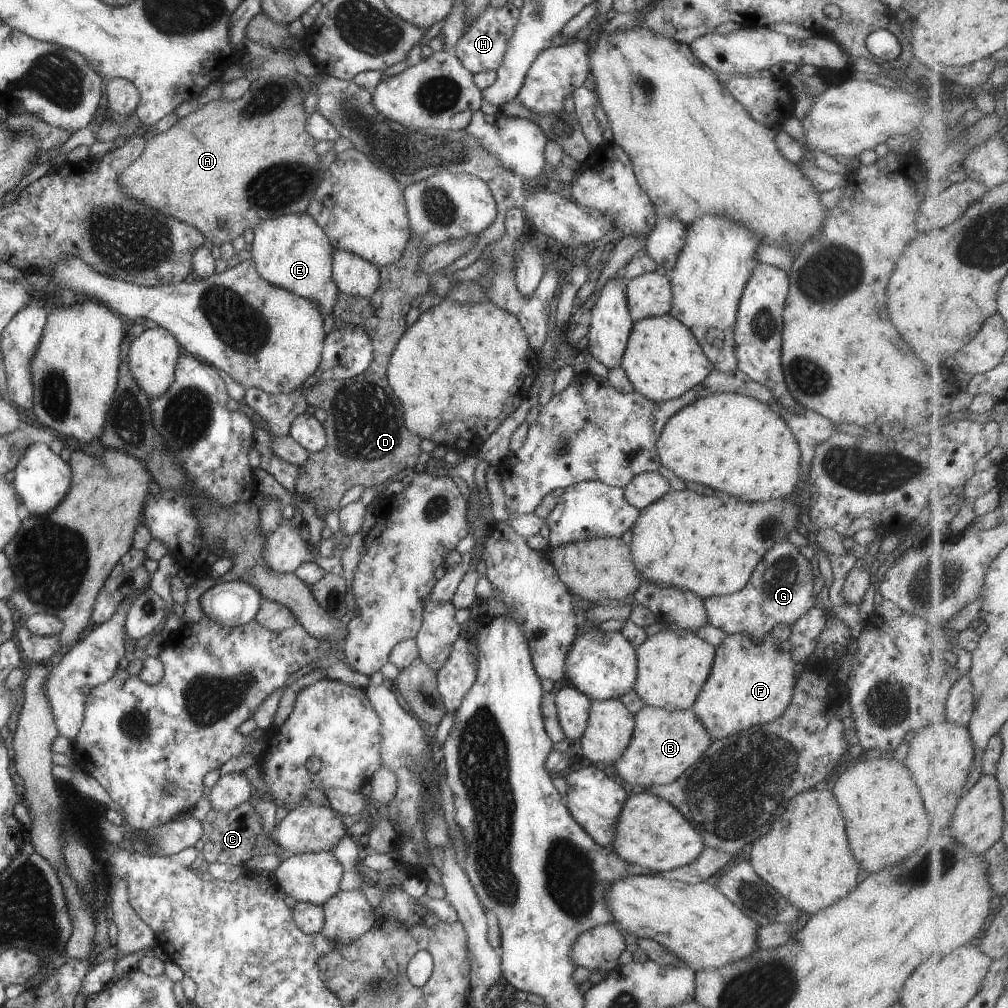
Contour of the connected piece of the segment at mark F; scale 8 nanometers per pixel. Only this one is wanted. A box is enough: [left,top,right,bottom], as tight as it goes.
[691,633,797,741]

